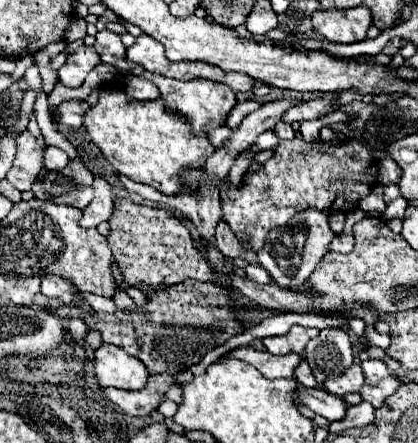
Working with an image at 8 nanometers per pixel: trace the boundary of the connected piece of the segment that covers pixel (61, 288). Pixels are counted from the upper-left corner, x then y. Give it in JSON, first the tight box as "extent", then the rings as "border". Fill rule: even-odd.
{"extent":[40,275,76,305],"border":[[[54,275],[44,277],[40,291],[42,291],[46,297],[58,297],[58,299],[62,299],[64,305],[74,305],[72,295],[74,295],[76,289],[74,289],[66,279],[60,279],[60,277],[54,277]]]}

